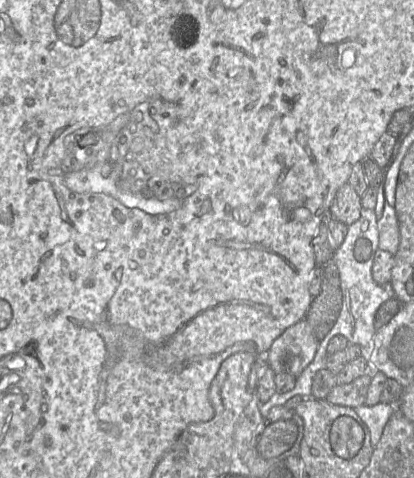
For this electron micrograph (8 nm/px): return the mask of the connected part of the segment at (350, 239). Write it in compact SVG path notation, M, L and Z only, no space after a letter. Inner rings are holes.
M362 208L360 218L348 226L344 241L334 251L333 256L333 261L338 267L343 292L343 306L337 322L328 335L319 342L314 359L297 377L294 388L285 393L275 392L268 401L261 404L260 413L263 418L268 415L272 407L285 405L295 395L312 396L313 378L318 370L325 367L327 347L335 335L343 335L351 344L359 345L362 350L362 356L369 361L376 334L374 327L376 312L382 303L394 296L390 284L379 285L374 281L372 276L374 256L377 249L379 249L377 221L378 219L374 210Z

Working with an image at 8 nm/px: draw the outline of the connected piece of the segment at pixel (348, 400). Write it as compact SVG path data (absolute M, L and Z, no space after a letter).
M367 371L348 384L337 384L328 394L326 400L335 405L357 408L365 405L369 385L374 372Z

